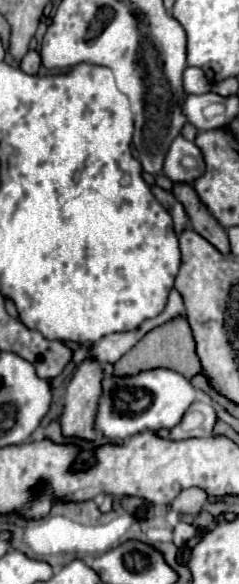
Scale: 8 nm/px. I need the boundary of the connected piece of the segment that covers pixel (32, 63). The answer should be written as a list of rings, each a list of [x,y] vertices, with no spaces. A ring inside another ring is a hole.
[[[29,51],[29,53],[23,57],[23,61],[19,63],[19,67],[21,67],[25,73],[29,73],[29,75],[37,75],[37,73],[39,73],[39,67],[41,67],[41,57],[39,57],[39,53],[37,53],[37,51]]]

